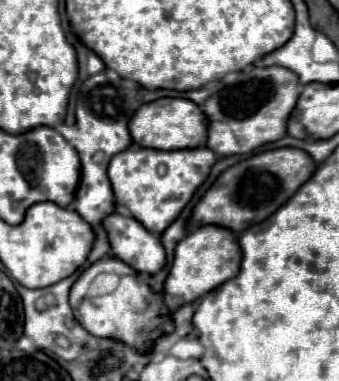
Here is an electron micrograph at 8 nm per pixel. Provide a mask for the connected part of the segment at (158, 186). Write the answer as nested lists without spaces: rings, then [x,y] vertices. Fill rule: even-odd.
[[[137,146],[113,156],[107,174],[117,204],[127,206],[133,218],[141,220],[141,224],[145,224],[149,232],[161,234],[189,204],[195,190],[205,182],[215,162],[217,162],[215,154],[209,152],[209,148],[205,146],[195,150],[171,150],[171,152]],[[161,166],[165,166],[163,174],[159,170]]]

